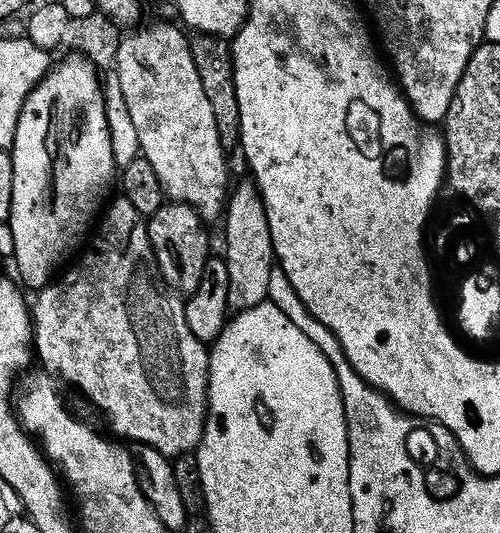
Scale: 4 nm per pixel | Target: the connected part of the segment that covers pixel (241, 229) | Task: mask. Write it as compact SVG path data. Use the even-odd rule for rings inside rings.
M254 182L239 183L230 188L225 210L221 216L223 223L223 251L221 258L225 261L225 269L229 269L229 301L228 308L232 312L244 311L253 305L264 302L269 293L269 273L273 269L275 250L271 244L271 234L267 218L263 212L263 200L259 198L259 188Z

